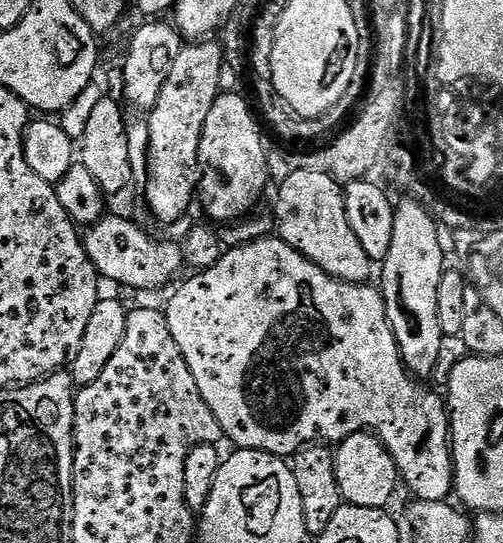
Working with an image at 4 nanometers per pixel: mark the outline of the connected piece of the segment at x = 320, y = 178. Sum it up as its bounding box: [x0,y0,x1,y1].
[272,170,372,284]

